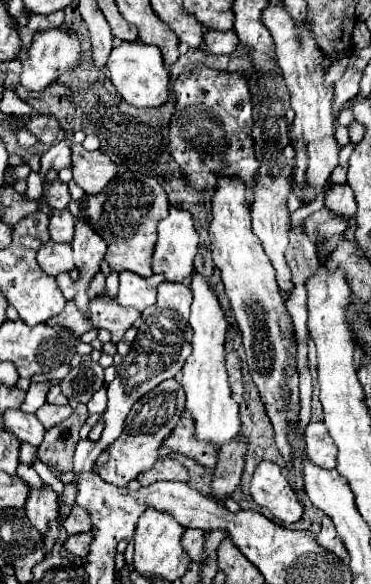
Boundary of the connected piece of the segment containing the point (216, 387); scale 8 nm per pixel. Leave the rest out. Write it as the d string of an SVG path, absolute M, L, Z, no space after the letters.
M200 273L190 275L190 291L194 295L192 313L190 313L190 327L194 331L194 337L192 337L192 355L186 359L186 365L182 369L182 387L186 391L186 409L192 413L194 421L196 421L198 439L210 441L210 443L222 447L226 441L232 441L240 433L238 403L234 403L230 397L228 373L224 367L224 341L226 341L228 321L220 307L214 287L206 281L204 275L200 275Z

